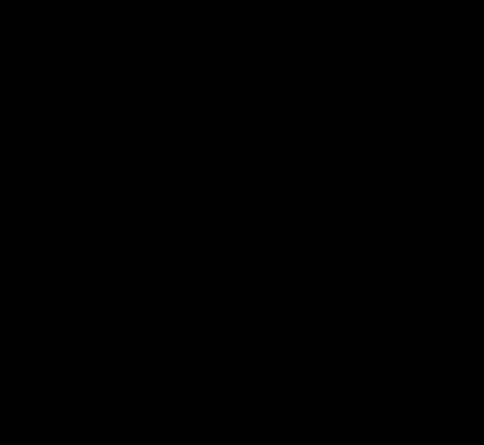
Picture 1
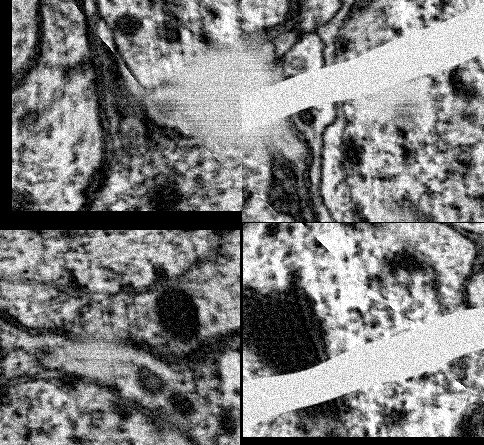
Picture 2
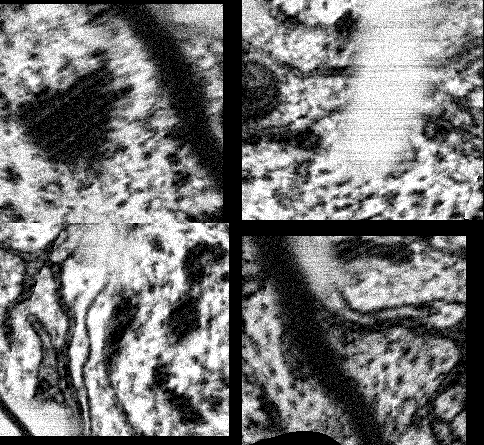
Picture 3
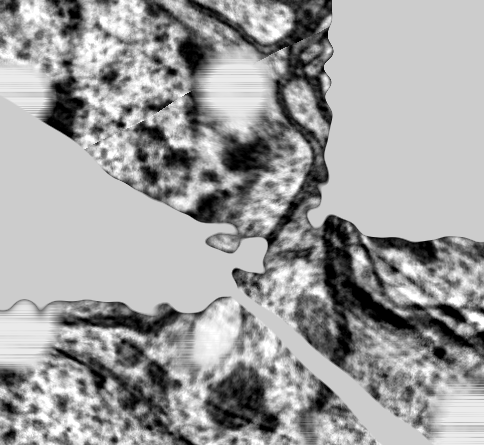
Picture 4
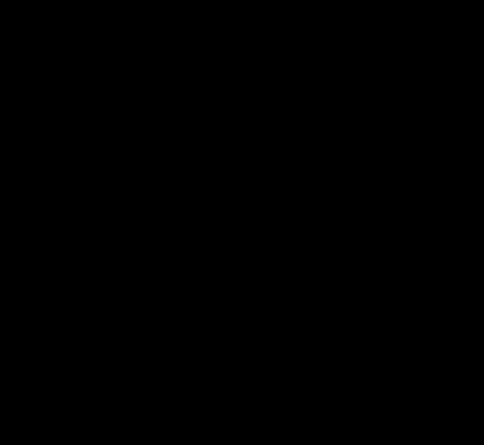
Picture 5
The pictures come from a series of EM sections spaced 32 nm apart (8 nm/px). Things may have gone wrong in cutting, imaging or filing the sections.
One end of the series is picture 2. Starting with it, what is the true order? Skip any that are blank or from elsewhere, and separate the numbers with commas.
2, 3, 4

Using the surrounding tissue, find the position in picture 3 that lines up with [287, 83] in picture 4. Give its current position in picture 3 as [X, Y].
[17, 307]

